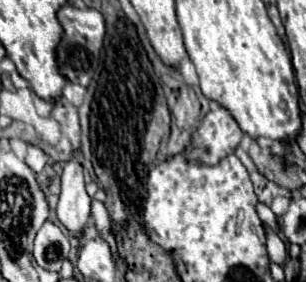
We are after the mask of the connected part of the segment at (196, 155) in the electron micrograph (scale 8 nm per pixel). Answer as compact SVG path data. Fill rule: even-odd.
M219 107L217 111L209 111L201 125L191 133L191 141L187 143L183 157L197 165L219 165L227 155L235 153L243 139L243 131L235 123L235 119L227 113L227 109Z

